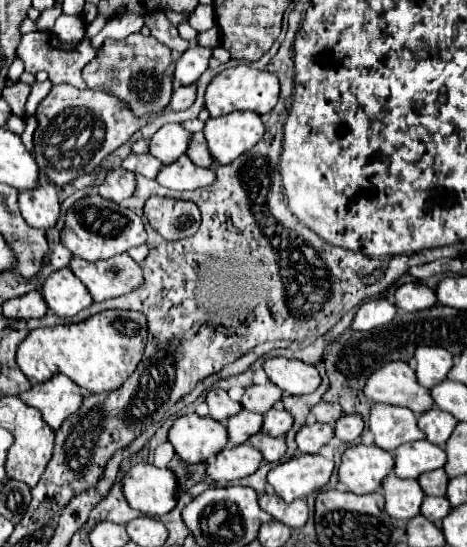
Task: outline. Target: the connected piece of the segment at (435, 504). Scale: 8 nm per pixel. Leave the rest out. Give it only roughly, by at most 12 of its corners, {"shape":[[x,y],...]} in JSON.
{"shape":[[427,496],[421,514],[435,526],[451,512],[447,498]]}

